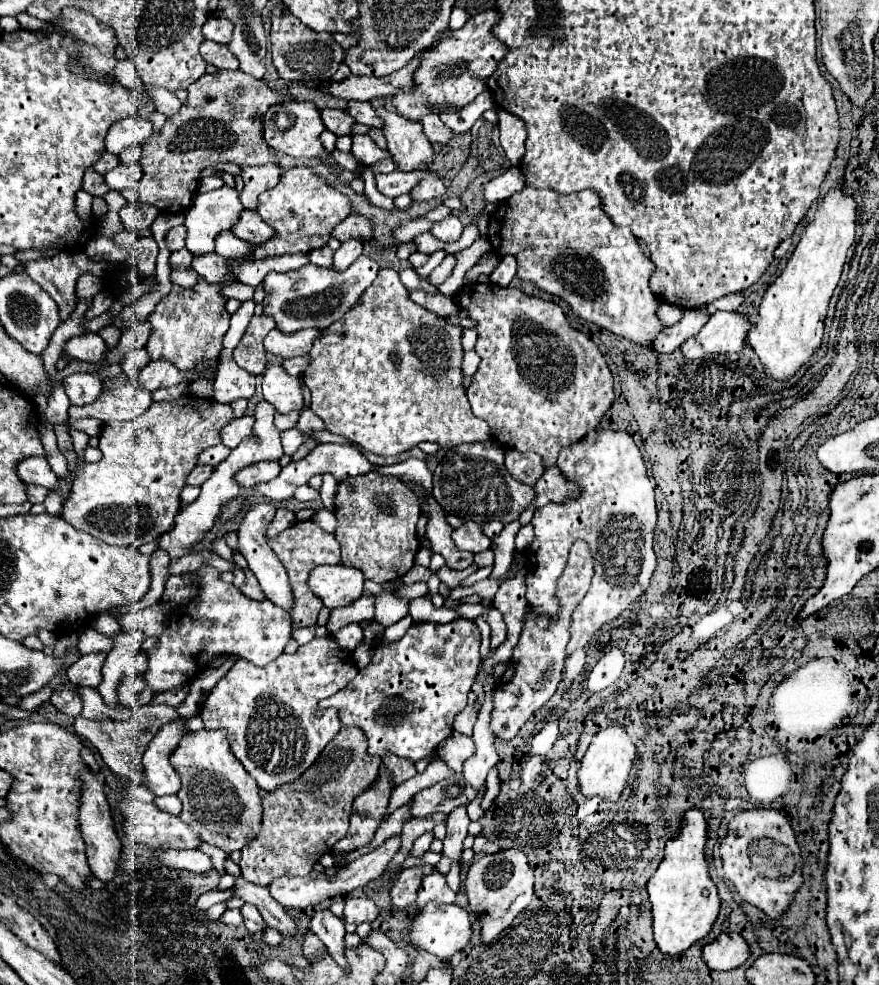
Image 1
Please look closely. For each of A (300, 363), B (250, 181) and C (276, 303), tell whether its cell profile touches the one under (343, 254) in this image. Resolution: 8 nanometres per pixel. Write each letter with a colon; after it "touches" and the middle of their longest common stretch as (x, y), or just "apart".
A: apart
B: apart
C: touches (347, 267)

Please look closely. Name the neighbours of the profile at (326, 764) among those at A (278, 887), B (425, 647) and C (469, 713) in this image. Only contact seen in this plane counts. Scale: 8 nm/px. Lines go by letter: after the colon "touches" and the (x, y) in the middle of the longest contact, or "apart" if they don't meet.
A: touches (290, 876)
B: touches (366, 739)
C: apart

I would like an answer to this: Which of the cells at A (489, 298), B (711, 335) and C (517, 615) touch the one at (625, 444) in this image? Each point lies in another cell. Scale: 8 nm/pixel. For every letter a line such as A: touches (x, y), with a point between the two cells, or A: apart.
A: touches (575, 443)
B: apart
C: touches (525, 579)

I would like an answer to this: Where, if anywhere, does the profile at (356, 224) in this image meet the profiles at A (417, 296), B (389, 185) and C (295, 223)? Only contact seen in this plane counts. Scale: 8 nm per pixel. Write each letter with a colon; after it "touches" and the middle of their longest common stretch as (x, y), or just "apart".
A: apart
B: apart
C: touches (340, 222)

